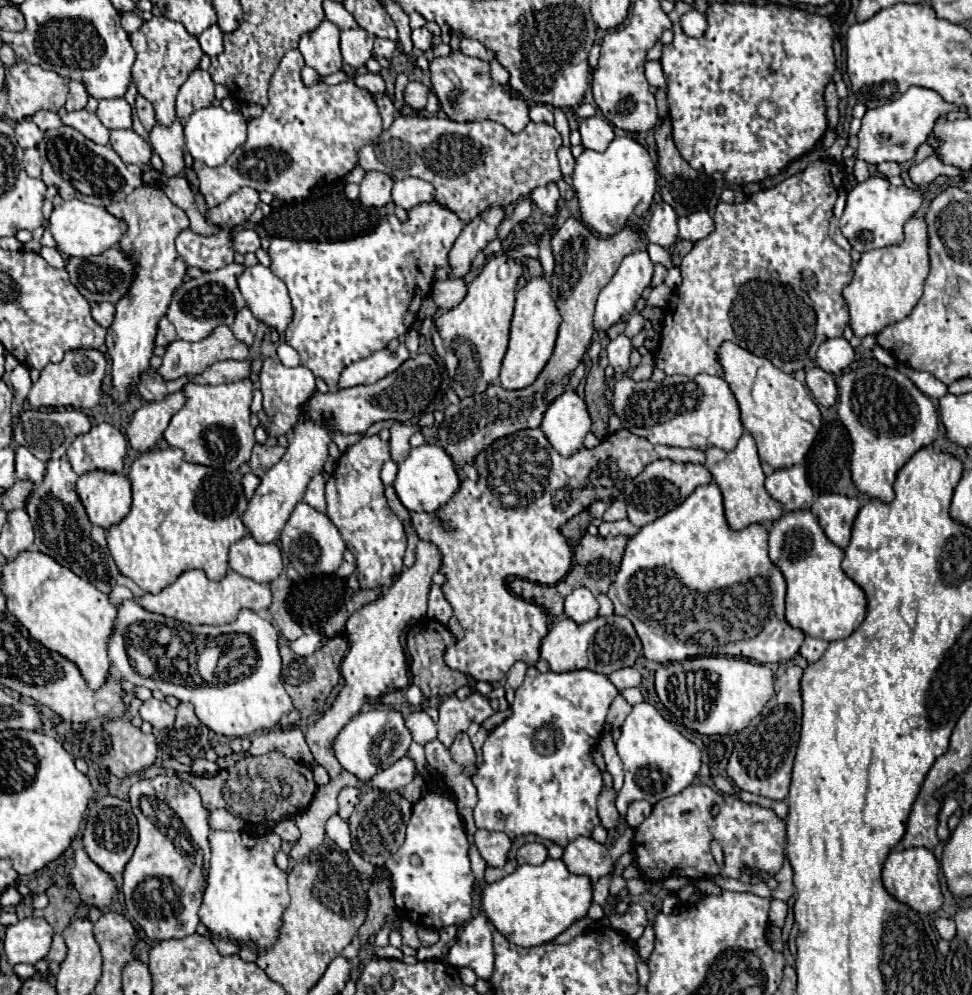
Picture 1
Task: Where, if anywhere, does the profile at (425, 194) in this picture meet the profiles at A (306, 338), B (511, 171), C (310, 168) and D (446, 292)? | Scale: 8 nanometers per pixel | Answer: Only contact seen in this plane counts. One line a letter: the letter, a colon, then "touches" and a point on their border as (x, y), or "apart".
A: touches (420, 204)
B: touches (422, 179)
C: apart
D: apart

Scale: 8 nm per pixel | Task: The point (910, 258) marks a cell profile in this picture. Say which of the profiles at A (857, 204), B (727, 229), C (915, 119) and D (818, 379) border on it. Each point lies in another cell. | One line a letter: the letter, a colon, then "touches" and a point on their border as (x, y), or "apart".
A: touches (894, 244)
B: touches (843, 297)
C: apart
D: apart

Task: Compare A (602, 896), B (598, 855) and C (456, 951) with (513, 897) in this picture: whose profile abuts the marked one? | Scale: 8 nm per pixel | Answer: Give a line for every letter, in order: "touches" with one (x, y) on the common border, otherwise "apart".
A: touches (592, 891)
B: touches (575, 873)
C: touches (485, 918)

